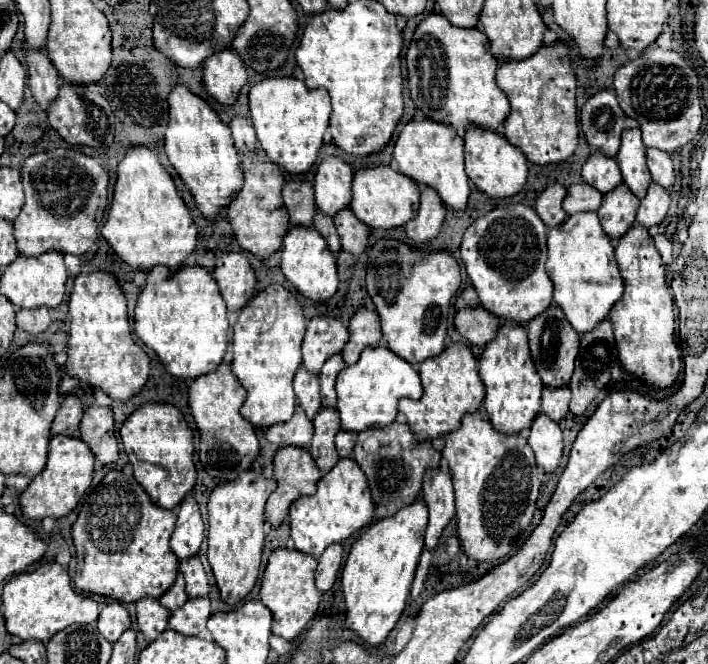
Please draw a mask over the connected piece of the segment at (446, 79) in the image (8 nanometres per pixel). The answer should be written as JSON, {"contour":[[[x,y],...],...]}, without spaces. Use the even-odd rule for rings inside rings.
{"contour":[[[431,13],[415,29],[405,55],[409,69],[409,91],[421,117],[453,127],[463,133],[467,127],[497,131],[511,113],[509,101],[495,85],[499,63],[491,57],[487,35],[479,29],[459,29],[443,15]]]}

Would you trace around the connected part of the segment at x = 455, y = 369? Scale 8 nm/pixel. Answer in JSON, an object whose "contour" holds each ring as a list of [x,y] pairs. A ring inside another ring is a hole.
{"contour":[[[449,345],[441,353],[441,357],[423,361],[423,365],[419,367],[419,375],[423,383],[423,397],[419,401],[399,401],[399,411],[407,417],[415,441],[435,439],[459,429],[461,419],[467,413],[477,413],[485,399],[485,387],[477,373],[477,361],[471,349],[465,345]]]}

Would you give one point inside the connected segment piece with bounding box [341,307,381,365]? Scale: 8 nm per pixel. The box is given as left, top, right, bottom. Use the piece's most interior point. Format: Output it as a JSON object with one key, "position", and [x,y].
{"position":[364,331]}

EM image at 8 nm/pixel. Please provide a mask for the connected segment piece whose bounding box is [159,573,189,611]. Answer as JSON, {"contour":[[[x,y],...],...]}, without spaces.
{"contour":[[[177,573],[177,581],[175,581],[175,585],[173,585],[163,597],[159,597],[159,603],[161,603],[167,611],[177,611],[179,607],[185,605],[187,599],[189,599],[189,597],[187,597],[187,593],[185,593],[185,581],[183,581],[183,575]]]}

